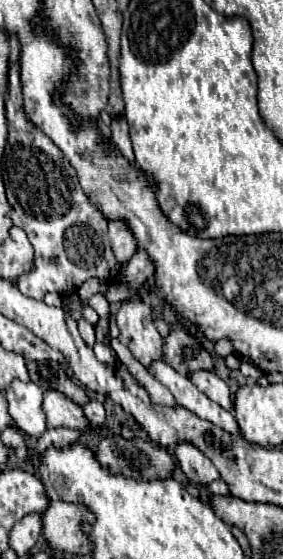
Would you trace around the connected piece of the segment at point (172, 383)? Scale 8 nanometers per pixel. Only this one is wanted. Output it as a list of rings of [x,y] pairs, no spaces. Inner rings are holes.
[[[162,359],[160,361],[154,361],[148,371],[162,383],[170,389],[170,393],[174,395],[176,403],[190,409],[194,415],[198,415],[200,419],[206,419],[210,423],[214,423],[216,427],[228,431],[230,435],[240,435],[240,429],[238,429],[238,423],[234,419],[234,415],[226,409],[222,409],[220,405],[212,403],[202,391],[196,389],[196,385],[178,375],[170,365],[166,365]]]

